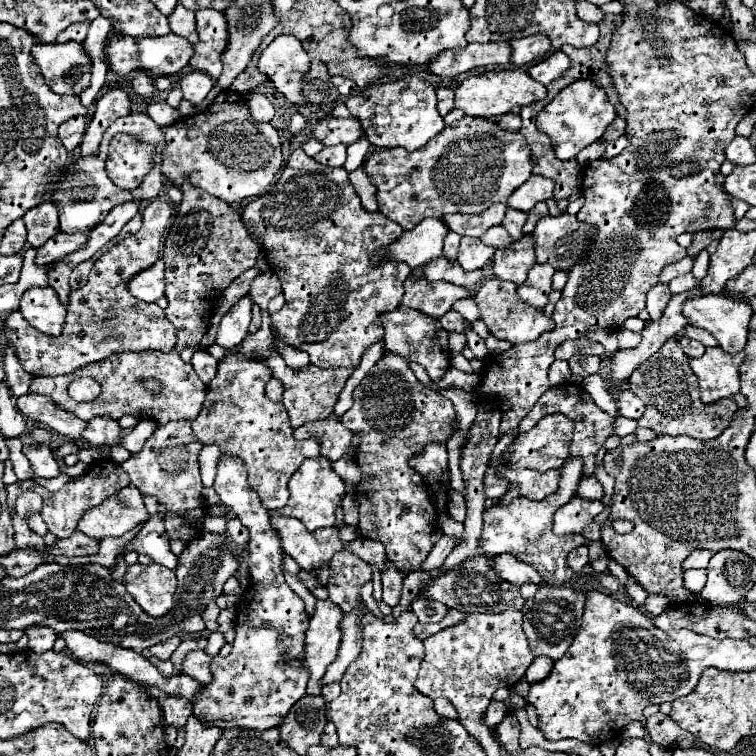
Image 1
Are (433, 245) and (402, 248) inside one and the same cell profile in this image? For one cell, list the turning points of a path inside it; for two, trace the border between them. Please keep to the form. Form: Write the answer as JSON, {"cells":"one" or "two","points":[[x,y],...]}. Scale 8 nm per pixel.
{"cells":"one","points":[[418,243]]}

